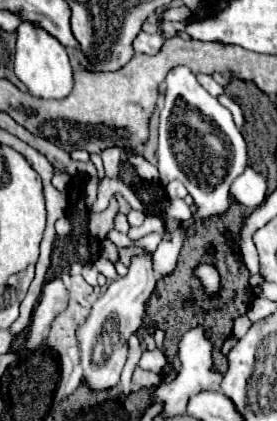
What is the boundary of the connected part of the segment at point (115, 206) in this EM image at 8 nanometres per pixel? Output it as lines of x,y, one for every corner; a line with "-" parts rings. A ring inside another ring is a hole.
113,198
113,202
109,204
109,208
105,212
89,216
89,232
97,238
105,238
107,232
115,226
117,212
119,212
119,202
117,202
117,198

